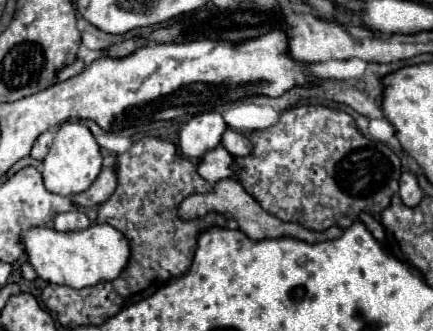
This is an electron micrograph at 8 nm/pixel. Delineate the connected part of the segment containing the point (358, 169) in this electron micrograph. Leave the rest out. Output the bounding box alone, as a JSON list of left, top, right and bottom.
[231,105,399,231]

